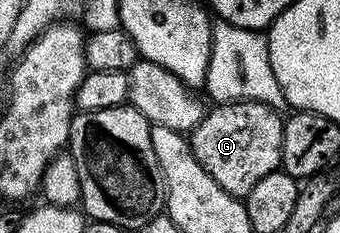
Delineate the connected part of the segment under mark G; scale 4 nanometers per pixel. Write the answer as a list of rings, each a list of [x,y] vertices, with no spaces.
[[[222,102],[206,113],[188,139],[195,160],[203,164],[215,184],[232,198],[244,200],[263,176],[281,166],[284,132],[282,115],[265,102]]]

